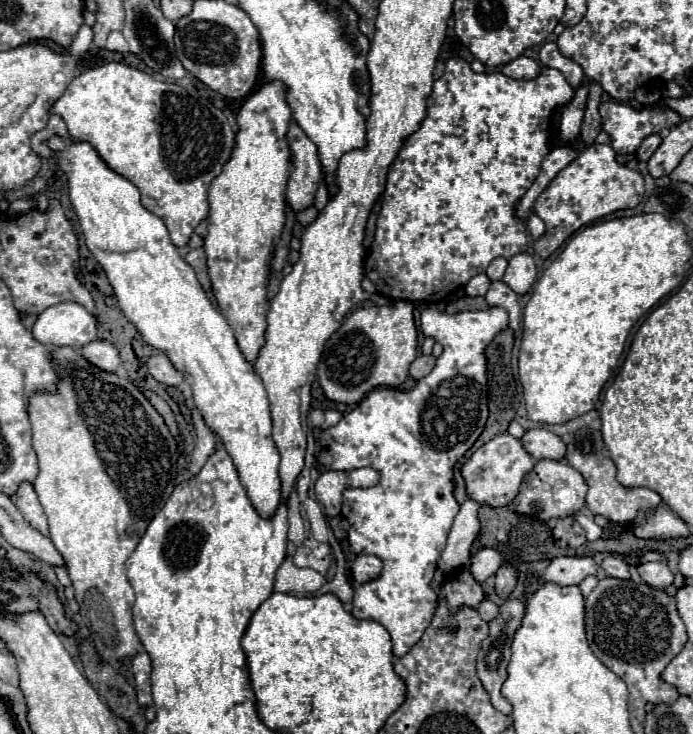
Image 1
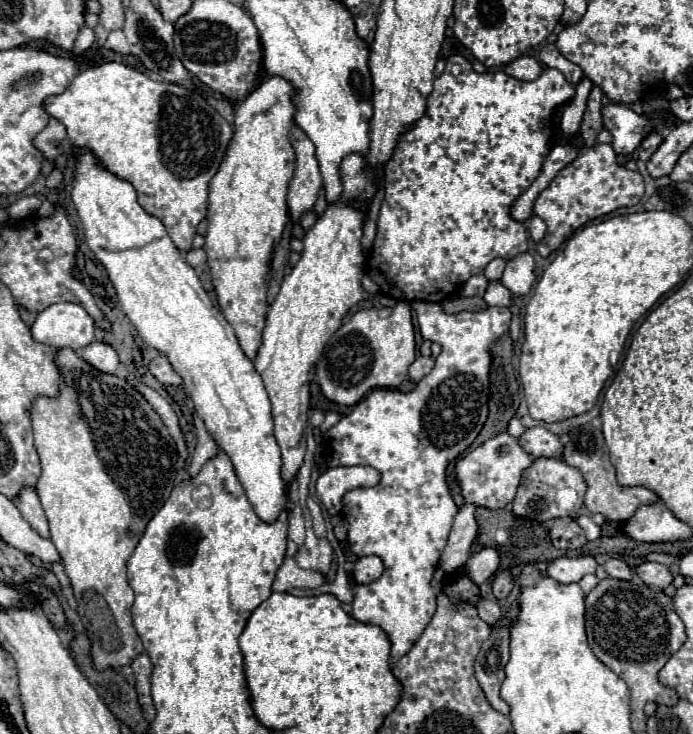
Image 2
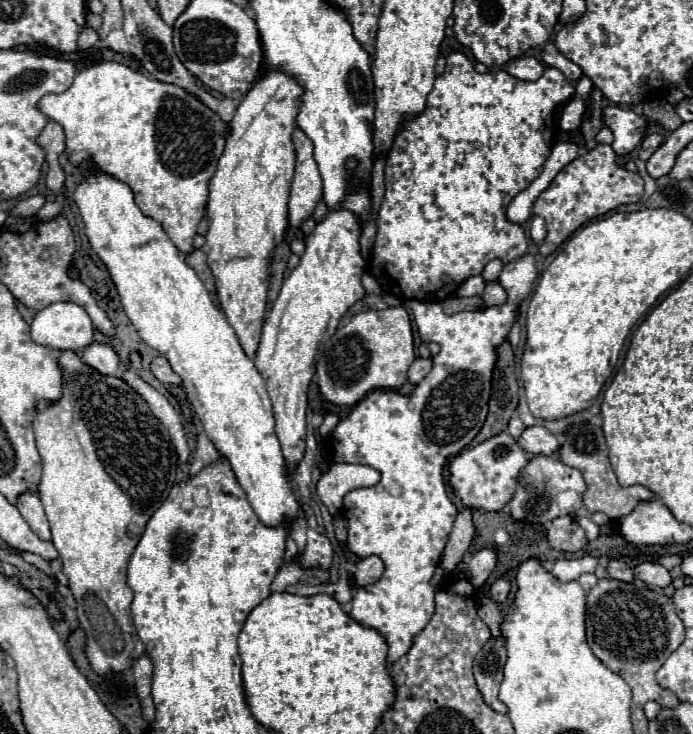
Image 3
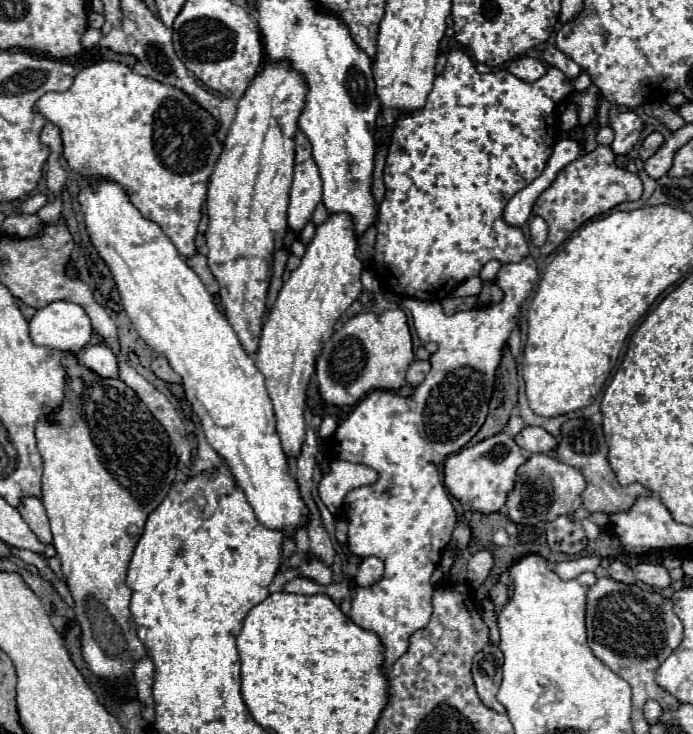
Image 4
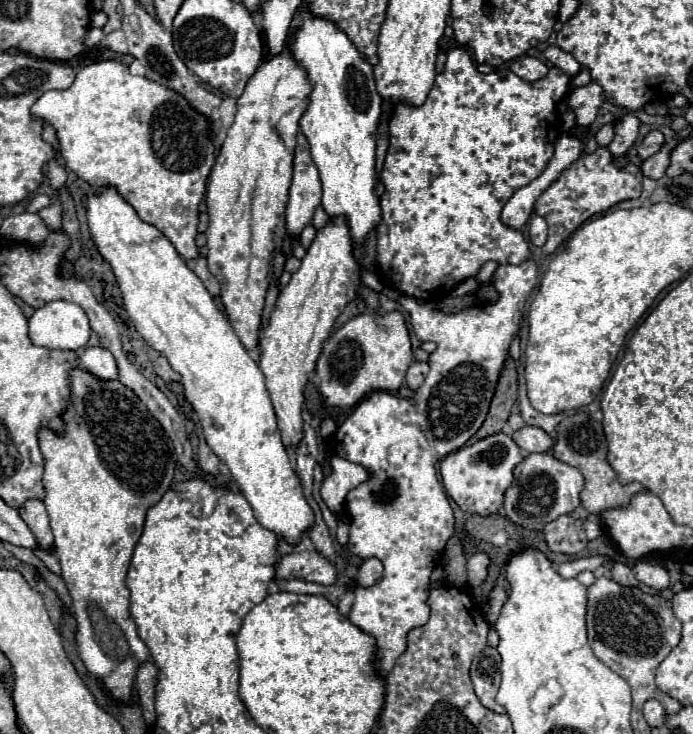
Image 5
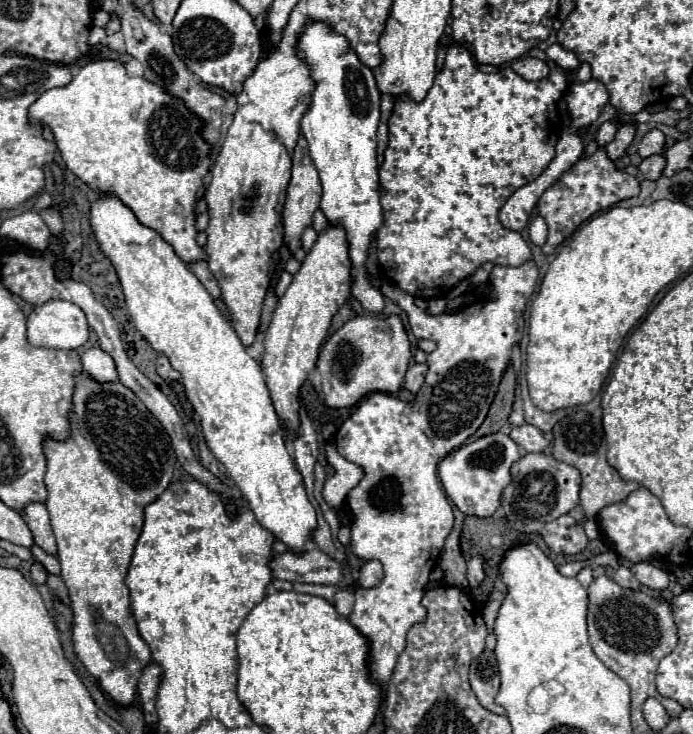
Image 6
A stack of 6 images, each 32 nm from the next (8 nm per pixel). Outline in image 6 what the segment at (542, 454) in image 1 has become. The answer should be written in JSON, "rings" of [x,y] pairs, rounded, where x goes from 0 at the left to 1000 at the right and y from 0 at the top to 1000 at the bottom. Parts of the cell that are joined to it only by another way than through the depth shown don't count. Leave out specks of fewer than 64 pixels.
{"rings":[[[756,578],[756,580],[745,580],[736,589],[736,597],[756,613],[756,616],[785,616],[794,605],[794,599],[788,597],[788,591],[782,586],[776,586],[773,580]]]}

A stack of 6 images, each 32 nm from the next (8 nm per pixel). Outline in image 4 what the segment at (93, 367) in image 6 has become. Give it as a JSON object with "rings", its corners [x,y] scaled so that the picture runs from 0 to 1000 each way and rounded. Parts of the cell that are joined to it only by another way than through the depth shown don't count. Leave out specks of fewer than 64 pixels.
{"rings":[[[130,469],[115,480],[115,493],[144,512],[170,515],[170,488],[153,469]]]}

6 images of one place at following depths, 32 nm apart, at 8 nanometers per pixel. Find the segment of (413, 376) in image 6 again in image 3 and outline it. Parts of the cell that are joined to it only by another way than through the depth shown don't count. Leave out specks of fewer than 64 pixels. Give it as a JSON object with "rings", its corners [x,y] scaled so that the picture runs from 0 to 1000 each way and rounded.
{"rings":[[[600,488],[589,504],[589,518],[595,523],[603,523],[623,501],[623,488]]]}

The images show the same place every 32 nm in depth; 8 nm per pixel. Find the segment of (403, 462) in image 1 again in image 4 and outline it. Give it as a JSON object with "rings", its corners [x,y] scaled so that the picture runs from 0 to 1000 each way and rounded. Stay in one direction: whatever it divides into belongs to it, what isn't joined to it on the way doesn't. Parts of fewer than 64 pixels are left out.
{"rings":[[[759,349],[753,357],[727,360],[722,365],[716,376],[716,387],[724,390],[727,395],[727,409],[722,414],[687,420],[675,425],[658,425],[646,431],[638,425],[638,417],[632,411],[580,406],[580,417],[592,420],[595,425],[597,447],[606,463],[632,469],[632,480],[620,485],[623,504],[609,518],[609,523],[600,526],[597,537],[589,542],[580,542],[563,531],[534,534],[528,542],[517,548],[511,561],[488,578],[482,589],[482,616],[488,627],[534,635],[548,649],[543,659],[522,662],[502,670],[496,678],[496,695],[505,711],[505,719],[502,719],[505,752],[514,757],[545,757],[557,771],[548,793],[531,801],[514,801],[514,809],[508,817],[508,834],[505,834],[505,842],[517,853],[537,858],[548,866],[557,883],[557,891],[554,891],[557,910],[563,910],[563,905],[569,905],[569,899],[574,899],[589,886],[592,866],[609,858],[623,839],[626,801],[620,796],[620,785],[626,774],[632,771],[644,741],[649,738],[649,728],[658,711],[658,698],[649,678],[644,676],[635,640],[644,624],[649,619],[664,616],[696,583],[704,564],[704,548],[710,540],[719,485],[724,485],[724,469],[733,466],[739,447],[747,444],[750,414],[768,398],[773,381],[776,381],[773,357],[768,349]]]}

